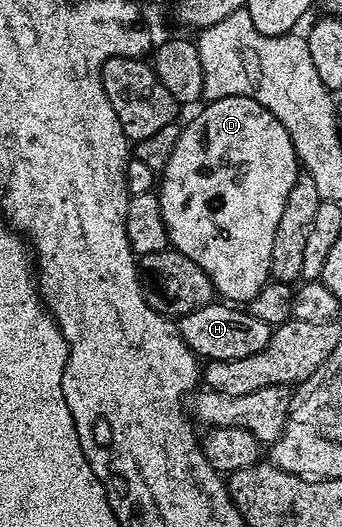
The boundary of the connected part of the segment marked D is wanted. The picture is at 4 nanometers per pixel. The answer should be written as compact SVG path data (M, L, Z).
M227 97L217 101L208 101L205 106L205 109L188 126L185 124L181 128L178 143L174 143L174 155L170 155L170 163L166 163L166 167L159 174L158 196L162 207L162 219L166 223L171 248L186 255L186 259L194 259L194 263L198 263L198 267L202 267L202 271L210 275L212 286L216 288L217 294L225 302L247 303L254 299L254 295L258 295L258 291L262 291L262 287L268 284L272 276L270 251L274 247L274 231L278 231L278 219L282 219L282 207L286 207L290 187L294 187L298 176L296 148L286 127L282 127L282 123L278 123L278 119L274 119L274 115L270 115L270 111L254 99Z

